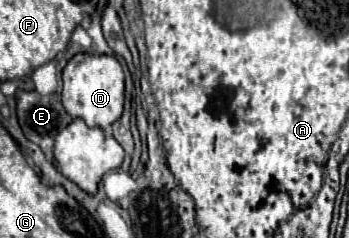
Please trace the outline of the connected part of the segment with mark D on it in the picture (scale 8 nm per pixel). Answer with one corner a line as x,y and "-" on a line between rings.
75,54
63,68
63,92
61,100
71,116
83,118
89,126
105,128
113,124
123,112
123,68
115,56
107,54

